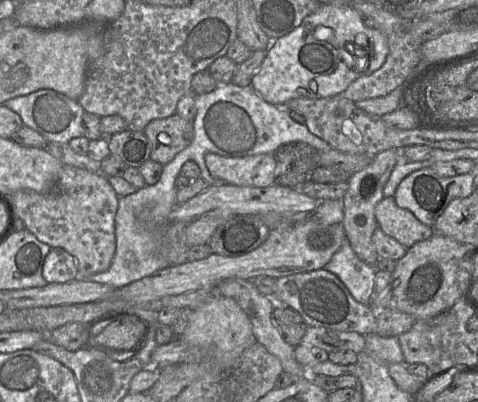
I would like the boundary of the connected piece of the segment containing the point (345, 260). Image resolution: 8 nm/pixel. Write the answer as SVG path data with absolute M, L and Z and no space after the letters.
M347 240L323 269L335 274L357 302L369 305L376 267L359 259Z

